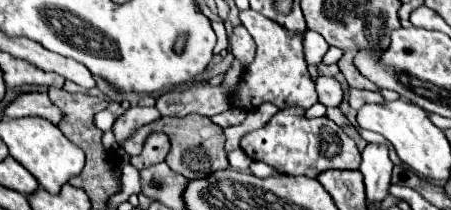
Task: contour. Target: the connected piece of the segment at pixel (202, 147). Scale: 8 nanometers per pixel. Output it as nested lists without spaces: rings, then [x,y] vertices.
[[[189,115],[189,117],[161,117],[153,123],[147,123],[145,127],[139,127],[121,147],[125,149],[125,153],[129,157],[139,155],[143,141],[149,133],[153,131],[161,131],[171,139],[171,151],[167,155],[167,165],[183,175],[185,179],[203,179],[205,175],[217,171],[217,169],[227,169],[229,161],[227,161],[227,153],[223,149],[225,143],[225,135],[223,129],[217,127],[209,117],[201,117],[201,115]]]

